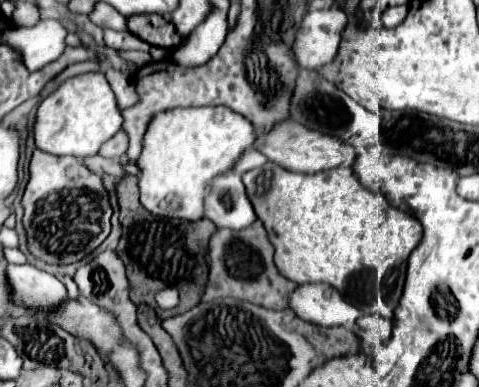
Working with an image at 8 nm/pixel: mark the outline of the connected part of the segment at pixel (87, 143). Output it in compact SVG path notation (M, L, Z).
M86 72L64 80L48 98L42 100L34 122L36 148L56 156L94 156L100 146L122 128L122 114L118 110L114 92L110 90L102 72Z

